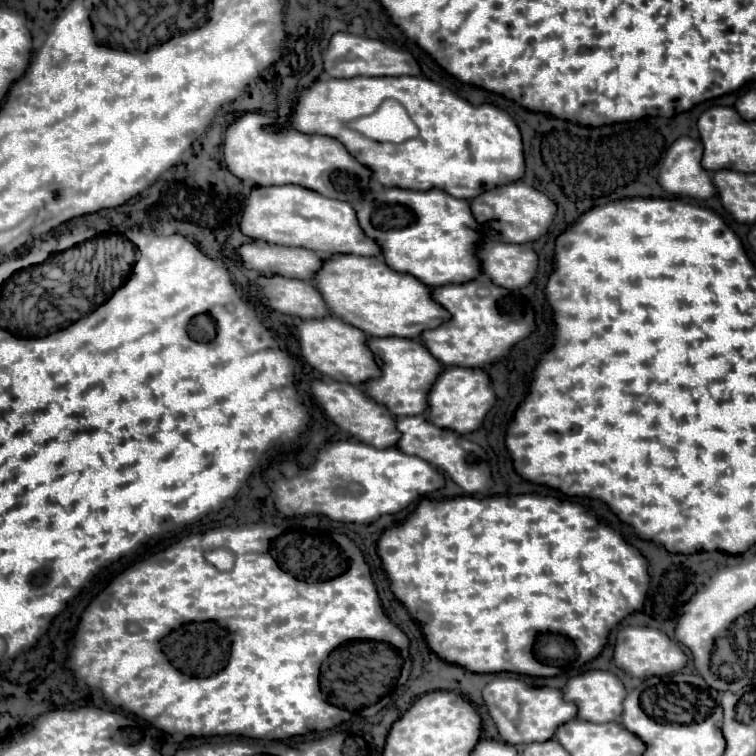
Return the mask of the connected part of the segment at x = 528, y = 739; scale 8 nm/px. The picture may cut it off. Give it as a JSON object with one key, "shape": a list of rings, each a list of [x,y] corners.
{"shape":[[[497,676],[483,688],[483,700],[493,718],[497,732],[503,742],[507,744],[531,744],[549,740],[559,724],[565,720],[573,720],[577,714],[577,706],[561,700],[561,690],[555,688],[537,688],[519,678],[511,676]]]}

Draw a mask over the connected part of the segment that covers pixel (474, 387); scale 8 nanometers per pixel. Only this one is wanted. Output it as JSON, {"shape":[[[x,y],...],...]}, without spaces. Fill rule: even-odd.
{"shape":[[[445,366],[437,376],[435,384],[427,392],[427,420],[439,428],[453,430],[457,434],[473,432],[481,426],[485,414],[495,404],[495,394],[491,390],[489,376],[481,368],[461,368],[461,366]]]}

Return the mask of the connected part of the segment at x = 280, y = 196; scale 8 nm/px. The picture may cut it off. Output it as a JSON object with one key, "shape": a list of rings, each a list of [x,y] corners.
{"shape":[[[253,186],[251,194],[245,200],[239,228],[245,236],[253,240],[281,246],[299,246],[313,252],[323,252],[321,256],[375,256],[379,252],[375,240],[369,240],[361,232],[349,202],[321,196],[319,192],[313,192],[303,186]]]}

